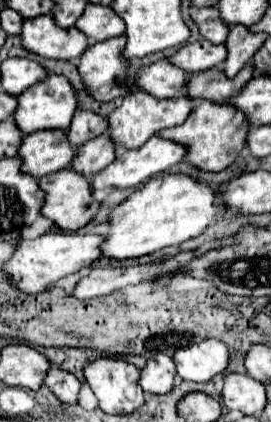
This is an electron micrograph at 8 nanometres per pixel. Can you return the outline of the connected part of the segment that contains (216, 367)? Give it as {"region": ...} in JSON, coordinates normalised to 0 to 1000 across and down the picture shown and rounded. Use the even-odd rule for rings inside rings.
{"region":[[[756,803],[646,832],[653,889],[683,903],[764,908],[793,889],[823,889],[845,865],[845,827],[808,803]]]}

